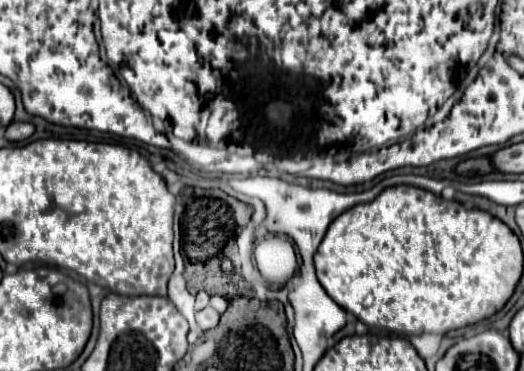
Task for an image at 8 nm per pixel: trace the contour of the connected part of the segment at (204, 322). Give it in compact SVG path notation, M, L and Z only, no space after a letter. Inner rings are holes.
M207 305L205 309L201 309L201 311L197 311L195 313L195 319L197 319L197 325L203 329L203 331L209 331L209 329L213 329L213 327L217 327L217 323L219 323L219 313L211 307L211 305Z

